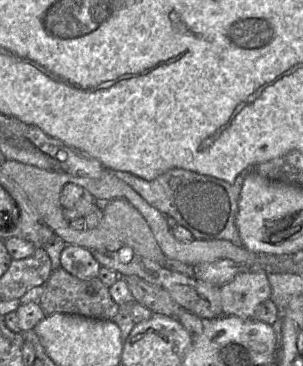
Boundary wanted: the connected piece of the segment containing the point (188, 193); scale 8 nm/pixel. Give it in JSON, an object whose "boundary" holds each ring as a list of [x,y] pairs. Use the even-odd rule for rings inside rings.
{"boundary":[[[105,167],[108,172],[113,172],[121,180],[131,186],[144,200],[151,206],[155,207],[164,216],[173,217],[177,223],[188,229],[196,240],[217,240],[217,239],[235,239],[234,236],[241,238],[236,225],[236,217],[238,213],[238,201],[241,193],[246,173],[237,176],[235,182],[230,184],[224,180],[199,174],[190,170],[173,168],[161,174],[153,180],[145,180],[134,174],[111,170]]]}

